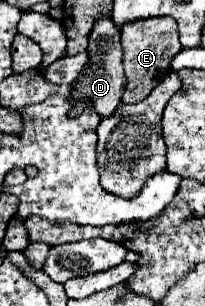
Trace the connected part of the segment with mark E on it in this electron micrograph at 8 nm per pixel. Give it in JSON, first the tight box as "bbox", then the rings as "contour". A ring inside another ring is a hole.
{"bbox":[120,17,182,103],"contour":[[[150,17],[144,21],[132,21],[122,25],[120,33],[120,43],[124,51],[124,73],[128,79],[122,103],[138,103],[168,75],[170,55],[182,49],[178,41],[178,27],[176,21],[170,17]]]}

